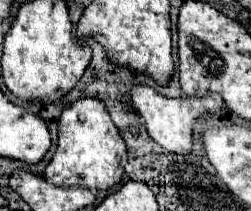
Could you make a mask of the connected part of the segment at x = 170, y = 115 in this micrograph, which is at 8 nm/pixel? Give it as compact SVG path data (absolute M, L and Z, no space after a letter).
M133 85L131 105L141 117L141 123L145 125L151 139L155 139L161 147L165 147L171 153L189 153L193 145L193 137L191 137L193 121L203 113L215 113L217 109L221 109L223 99L219 93L207 93L205 97L189 97L189 95L165 97L149 85Z

